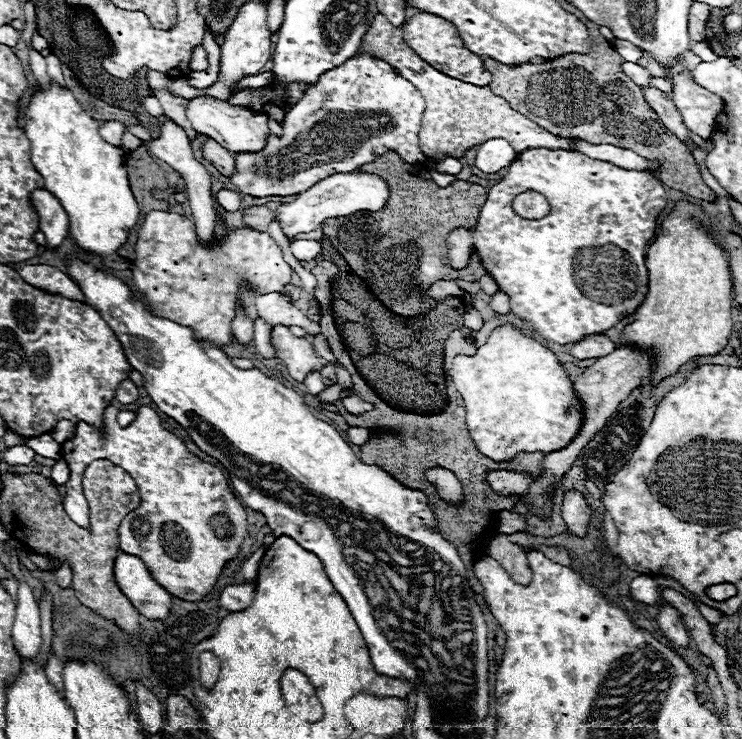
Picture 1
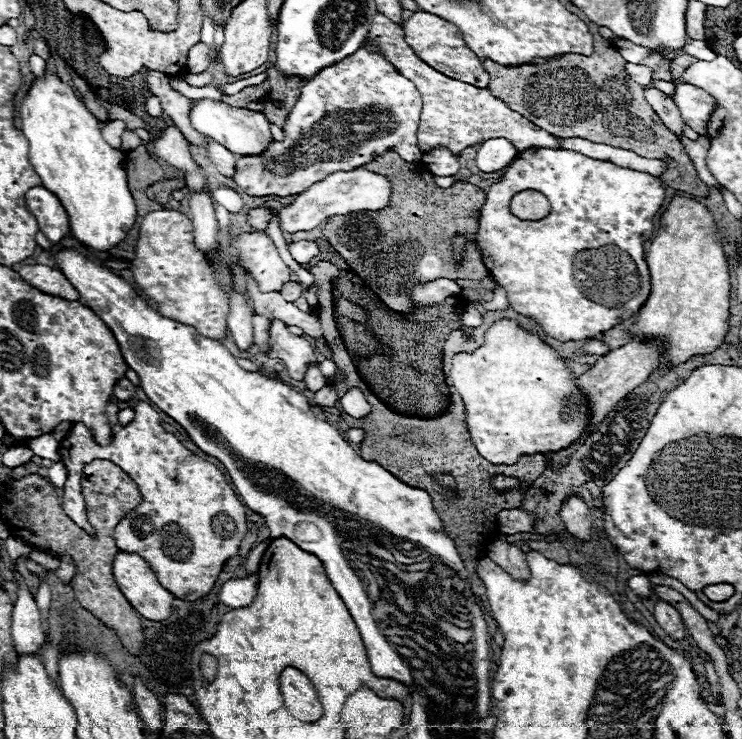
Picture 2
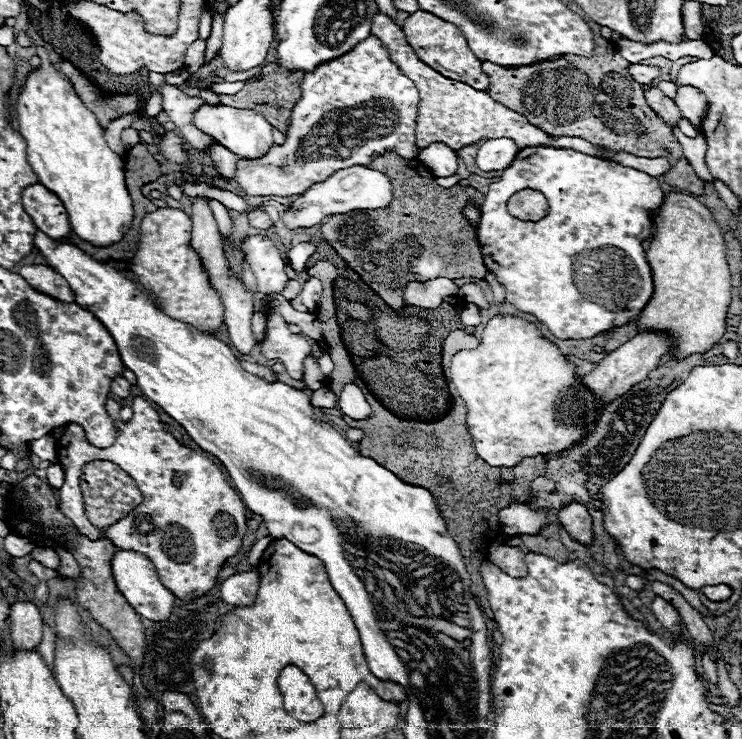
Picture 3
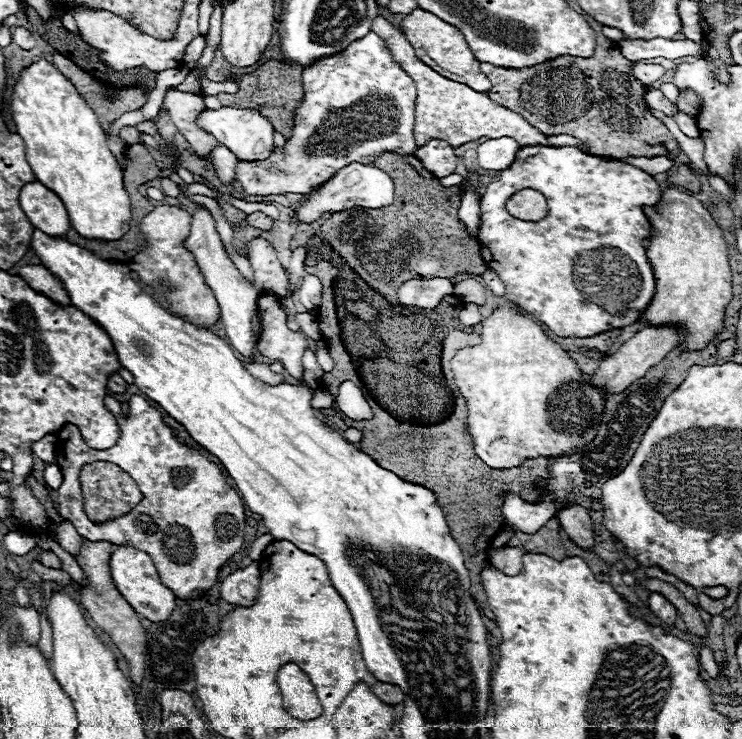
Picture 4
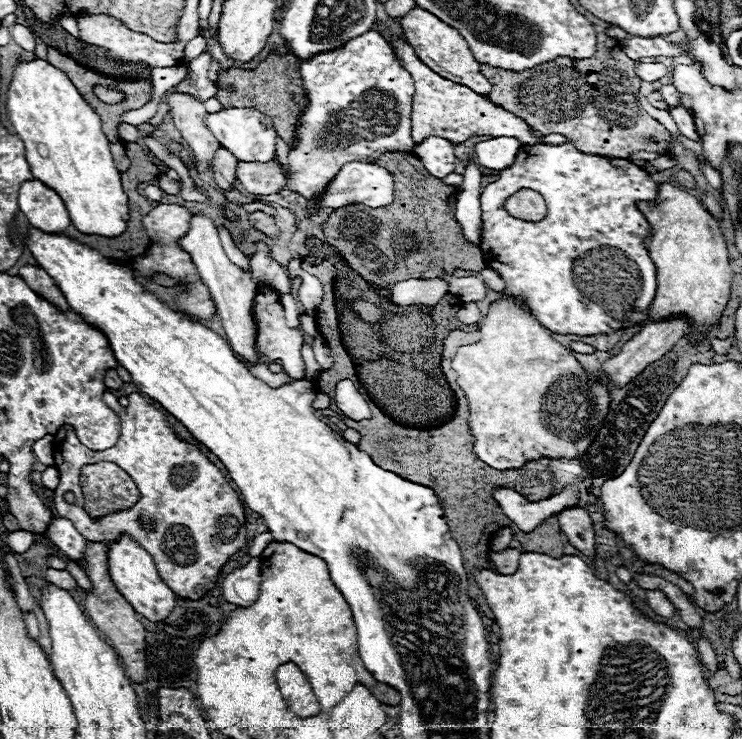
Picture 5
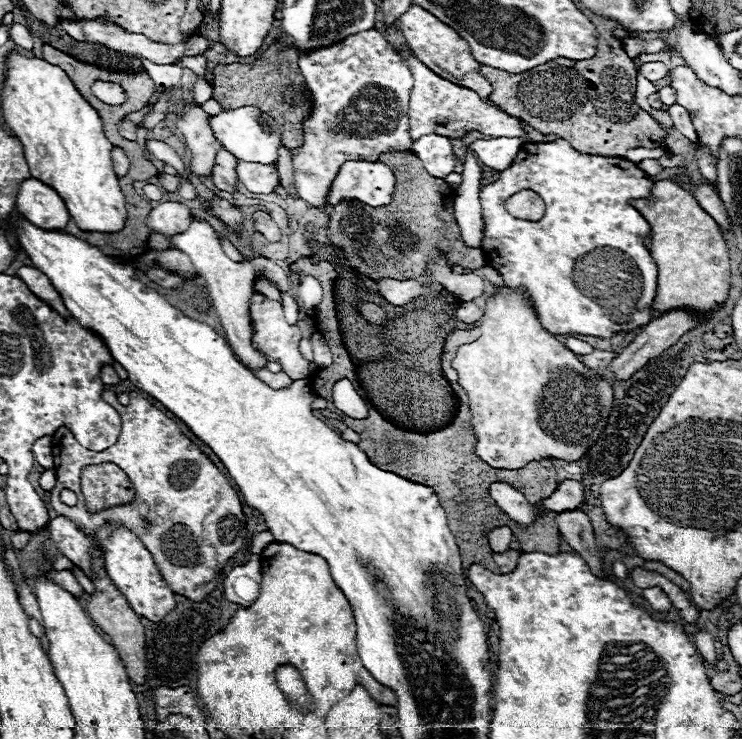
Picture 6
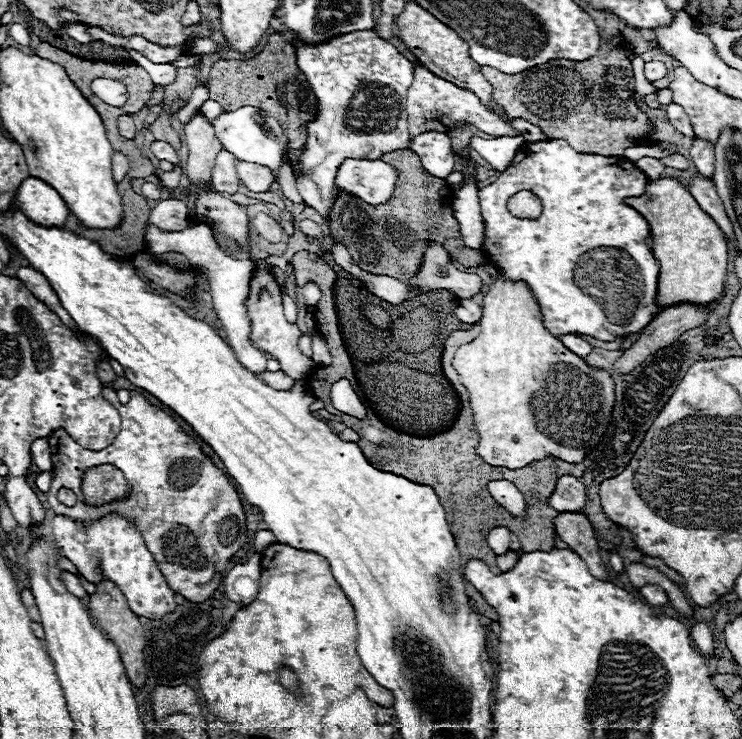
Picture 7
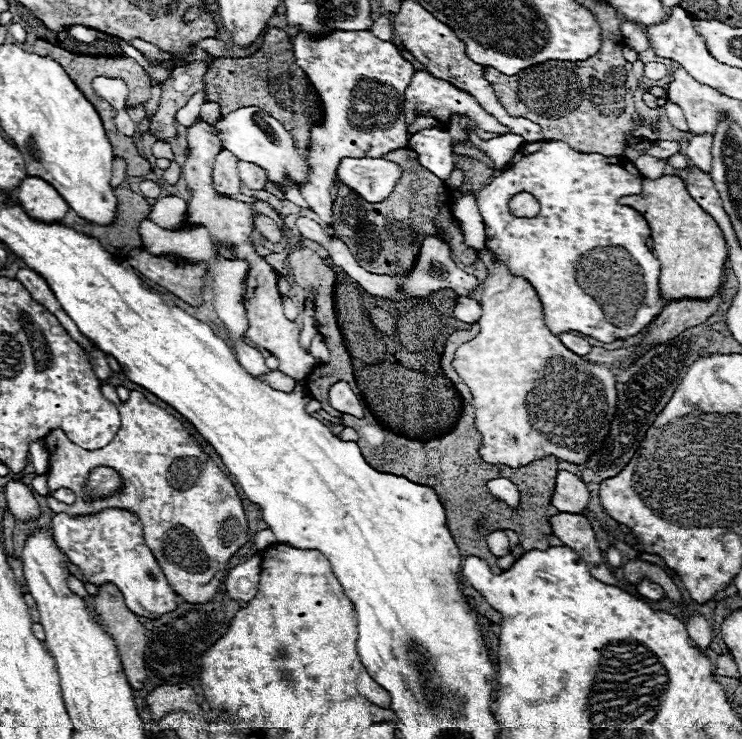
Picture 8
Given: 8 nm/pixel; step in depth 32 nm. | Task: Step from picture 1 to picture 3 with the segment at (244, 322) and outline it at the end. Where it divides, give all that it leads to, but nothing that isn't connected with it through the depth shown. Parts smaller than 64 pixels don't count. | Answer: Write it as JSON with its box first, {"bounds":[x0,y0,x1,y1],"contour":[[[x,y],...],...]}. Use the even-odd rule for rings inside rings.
{"bounds":[190,196,256,354],"contour":[[[206,196],[192,198],[192,214],[190,214],[190,220],[192,220],[192,240],[190,240],[190,244],[200,254],[202,264],[208,268],[208,274],[210,274],[210,280],[212,280],[214,288],[222,296],[222,302],[226,306],[224,326],[228,330],[228,336],[230,336],[232,344],[238,348],[238,352],[248,354],[252,350],[252,346],[256,344],[254,342],[254,336],[252,336],[252,324],[250,324],[250,320],[254,316],[252,294],[244,288],[244,284],[238,282],[238,278],[234,276],[234,270],[230,268],[230,262],[226,258],[226,252],[224,252],[224,240],[222,240],[222,236],[218,232],[218,226],[216,226],[216,220],[214,220],[212,208],[208,206],[208,198]]]}

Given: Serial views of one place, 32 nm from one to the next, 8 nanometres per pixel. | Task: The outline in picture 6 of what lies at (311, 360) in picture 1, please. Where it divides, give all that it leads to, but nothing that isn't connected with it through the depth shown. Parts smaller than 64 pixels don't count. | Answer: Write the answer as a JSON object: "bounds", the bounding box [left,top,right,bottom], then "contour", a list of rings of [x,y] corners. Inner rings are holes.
{"bounds":[250,278,308,380],"contour":[[[258,278],[256,284],[254,284],[254,296],[250,300],[250,318],[252,318],[252,324],[254,324],[252,340],[256,344],[256,350],[260,350],[270,360],[276,360],[282,366],[282,370],[288,372],[288,376],[292,376],[292,380],[308,378],[308,362],[304,360],[304,356],[298,350],[300,340],[302,340],[304,334],[298,326],[290,326],[284,320],[280,292],[278,292],[276,286],[272,286],[264,278]]]}

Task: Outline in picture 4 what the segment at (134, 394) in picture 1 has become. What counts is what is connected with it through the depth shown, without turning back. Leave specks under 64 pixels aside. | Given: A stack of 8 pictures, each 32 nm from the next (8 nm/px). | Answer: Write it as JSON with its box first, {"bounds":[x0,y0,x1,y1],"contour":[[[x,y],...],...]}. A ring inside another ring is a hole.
{"bounds":[108,374,128,394],"contour":[[[118,374],[110,376],[110,380],[108,380],[108,390],[110,390],[112,394],[126,394],[126,388],[128,388],[128,384],[122,380],[122,376],[118,376]]]}

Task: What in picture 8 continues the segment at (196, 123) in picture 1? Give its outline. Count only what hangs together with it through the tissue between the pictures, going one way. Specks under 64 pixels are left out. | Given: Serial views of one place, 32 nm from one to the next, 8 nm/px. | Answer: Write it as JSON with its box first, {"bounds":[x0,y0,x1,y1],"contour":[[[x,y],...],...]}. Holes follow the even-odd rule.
{"bounds":[214,106,308,186],"contour":[[[256,106],[238,108],[226,116],[220,116],[214,122],[214,130],[226,150],[230,150],[238,160],[260,164],[268,172],[270,182],[280,186],[284,172],[288,172],[296,184],[308,180],[308,166],[304,154],[292,146],[292,136],[284,130],[284,126],[276,118],[268,116],[264,110]]]}

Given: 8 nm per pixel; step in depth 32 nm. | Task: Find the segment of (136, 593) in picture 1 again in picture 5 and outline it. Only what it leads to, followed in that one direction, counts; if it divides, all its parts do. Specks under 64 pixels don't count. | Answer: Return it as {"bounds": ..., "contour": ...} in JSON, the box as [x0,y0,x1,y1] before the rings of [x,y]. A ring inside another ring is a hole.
{"bounds":[108,536,176,622],"contour":[[[124,536],[120,542],[108,542],[108,546],[108,572],[118,592],[132,604],[132,608],[138,614],[142,614],[150,622],[164,620],[164,616],[168,616],[168,612],[172,612],[172,608],[176,606],[176,594],[162,582],[152,556],[144,552],[136,542],[132,542],[132,538],[128,536]]]}

